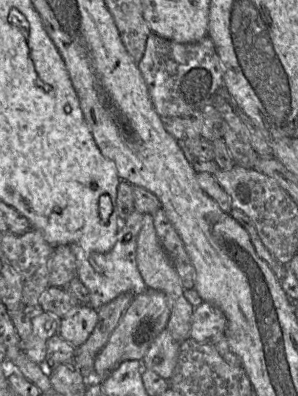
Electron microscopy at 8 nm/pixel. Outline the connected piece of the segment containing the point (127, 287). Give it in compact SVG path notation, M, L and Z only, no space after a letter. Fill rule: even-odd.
M123 222L117 232L117 240L111 251L107 253L86 252L80 245L70 245L77 263L77 276L89 291L89 306L99 309L101 306L111 302L123 293L133 295L141 294L148 290L137 266L136 249L137 239L124 240Z

